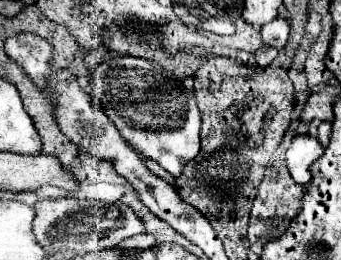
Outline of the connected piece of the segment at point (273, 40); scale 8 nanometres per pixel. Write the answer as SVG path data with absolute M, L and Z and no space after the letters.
M278 17L276 21L270 21L268 25L264 25L260 33L262 33L262 43L266 47L274 47L274 49L282 51L286 47L286 41L288 41L290 25L284 17Z

